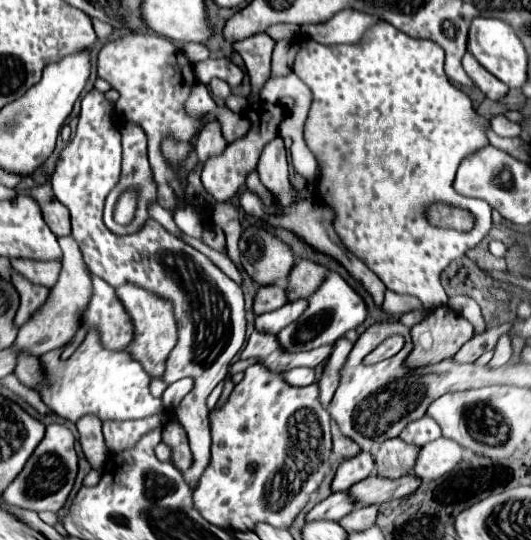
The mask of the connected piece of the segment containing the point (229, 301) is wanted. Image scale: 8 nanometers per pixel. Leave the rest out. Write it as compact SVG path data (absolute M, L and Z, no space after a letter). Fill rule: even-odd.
M97 89L89 91L81 101L81 115L75 137L63 149L51 187L55 197L71 211L73 239L77 239L87 267L105 279L111 287L121 283L139 283L173 301L179 321L177 349L169 353L165 381L191 377L195 381L189 395L183 397L175 415L189 435L193 451L193 467L185 471L189 485L195 487L201 471L209 465L209 409L205 405L207 395L221 383L233 357L245 343L245 299L241 287L231 281L209 257L179 241L165 231L157 221L149 221L137 235L113 235L103 223L103 203L107 193L115 187L121 173L121 135L111 119L115 105L105 99Z

